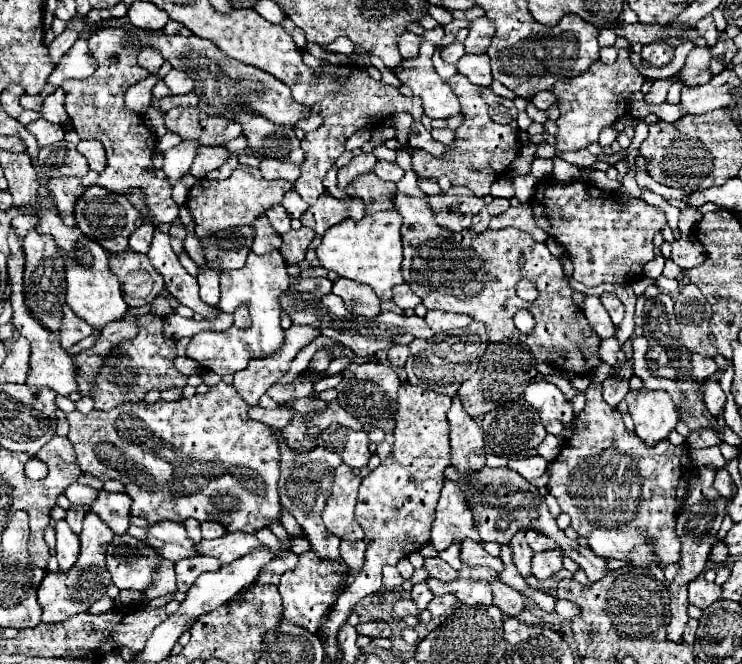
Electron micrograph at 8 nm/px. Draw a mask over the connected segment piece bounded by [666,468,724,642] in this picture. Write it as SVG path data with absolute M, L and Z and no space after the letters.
M700 468L698 476L694 476L690 480L688 486L688 498L686 504L678 516L678 524L676 524L676 534L682 540L682 560L680 560L680 572L676 574L674 582L670 584L670 608L672 608L672 620L668 626L668 640L672 642L682 642L682 630L684 624L688 622L688 592L686 586L688 582L692 582L692 578L700 576L706 570L708 564L708 554L710 554L710 546L712 540L716 538L716 532L722 524L722 516L724 516L724 498L712 488L714 482L714 472L708 468Z

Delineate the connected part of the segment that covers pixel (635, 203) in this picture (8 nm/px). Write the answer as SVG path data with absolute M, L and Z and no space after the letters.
M540 182L536 194L530 198L530 206L536 226L566 248L574 264L572 276L588 288L604 282L626 284L640 278L642 266L654 258L654 236L668 224L658 206L650 206L640 198L628 198L620 210L620 202L614 194L606 196L602 190L590 186L576 190L576 182Z

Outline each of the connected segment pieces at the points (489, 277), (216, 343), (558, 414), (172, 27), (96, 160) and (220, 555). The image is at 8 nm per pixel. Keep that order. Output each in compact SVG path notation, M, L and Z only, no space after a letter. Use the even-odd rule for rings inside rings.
M398 192L394 202L396 210L404 218L402 274L406 284L416 296L422 298L422 304L428 310L440 308L448 312L466 312L474 320L480 320L488 326L490 342L498 342L502 338L520 340L520 330L514 326L512 316L520 310L520 306L530 308L536 318L536 328L524 338L524 342L532 346L532 354L538 364L552 360L546 364L560 372L574 372L578 376L590 374L602 364L598 356L600 338L588 326L584 312L574 304L574 290L566 282L562 262L550 254L546 244L534 242L528 232L518 228L488 228L480 234L468 228L460 234L452 234L452 230L436 226L436 218L432 218L432 210L428 210L426 200L408 198ZM522 278L536 286L538 298L534 302L518 298L516 284Z
M278 250L258 256L254 252L248 254L246 266L242 270L226 270L220 274L221 296L219 309L225 313L233 313L240 304L248 304L252 324L246 330L230 328L224 332L198 332L192 336L186 356L194 358L202 368L212 370L220 376L236 374L244 370L252 358L266 358L276 354L284 346L284 328L280 326L280 304L278 296L290 286L286 262Z
M530 382L524 390L524 398L538 410L540 420L550 434L560 436L560 432L570 424L572 404L558 386L550 382Z
M170 20L166 26L164 26L164 30L162 30L164 34L168 34L168 36L172 36L172 34L180 34L180 36L190 36L192 32L184 26L184 24L180 24L180 22L174 22L174 20Z
M80 140L76 148L80 154L86 156L90 170L100 174L106 168L106 150L98 140Z
M224 534L222 538L214 538L214 540L202 540L196 548L198 554L206 554L206 556L216 556L222 564L230 564L232 560L248 554L250 550L258 548L260 542L254 534Z

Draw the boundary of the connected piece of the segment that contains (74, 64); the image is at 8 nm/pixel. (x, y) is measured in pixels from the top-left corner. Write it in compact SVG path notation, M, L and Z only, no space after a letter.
M78 38L76 44L56 64L54 72L48 78L48 84L52 84L52 86L58 88L66 80L88 78L96 68L98 68L98 64L96 64L96 58L88 50L88 42L84 38Z

